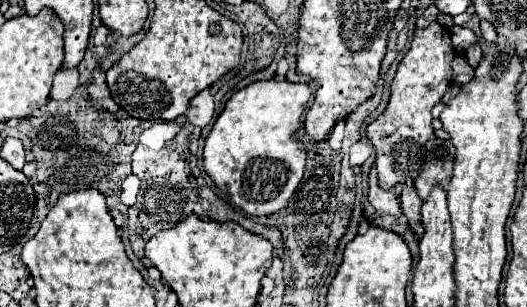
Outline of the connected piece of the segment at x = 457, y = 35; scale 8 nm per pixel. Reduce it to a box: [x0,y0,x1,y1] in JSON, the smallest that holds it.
[450,25,478,53]

